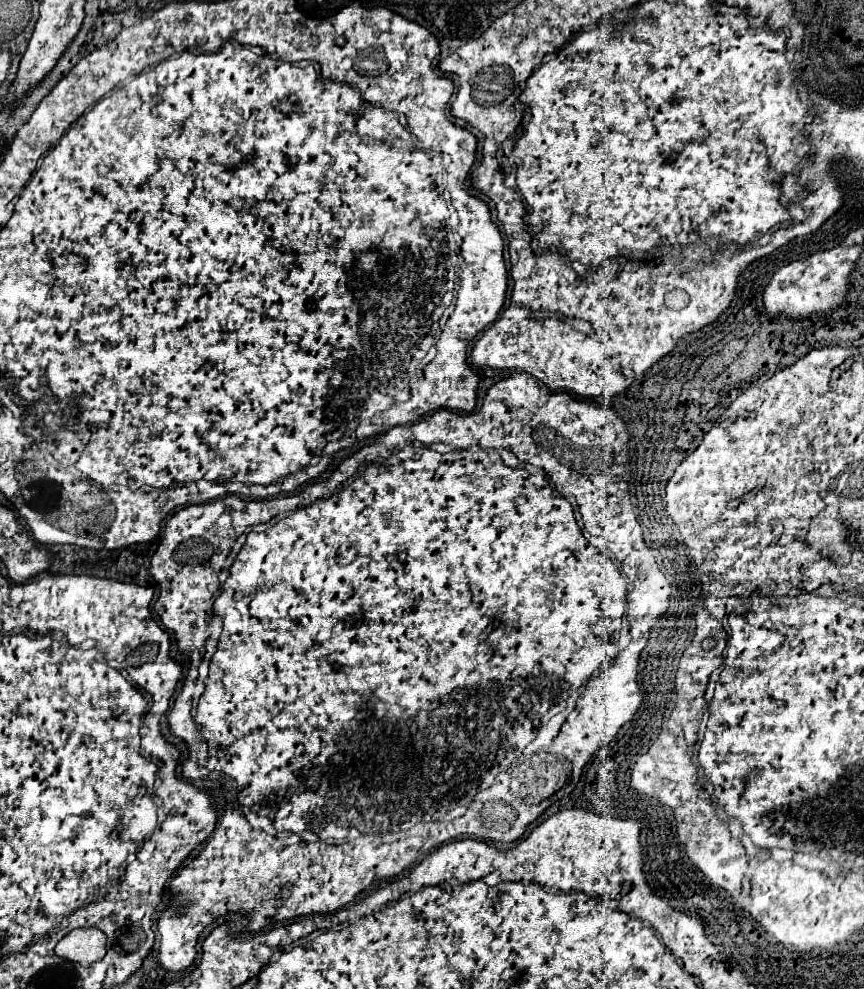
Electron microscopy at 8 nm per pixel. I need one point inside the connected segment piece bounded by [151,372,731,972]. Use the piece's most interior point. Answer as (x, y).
(382, 649)

